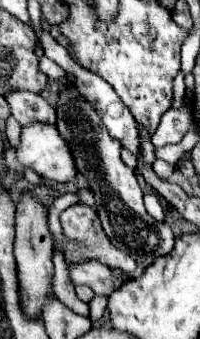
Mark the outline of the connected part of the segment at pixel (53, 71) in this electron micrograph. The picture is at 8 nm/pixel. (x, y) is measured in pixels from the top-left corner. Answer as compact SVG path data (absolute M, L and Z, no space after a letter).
M46 56L40 58L40 70L42 70L44 74L48 74L48 78L54 78L54 80L66 76L66 72L64 72L56 62L52 62L52 60L46 58Z

